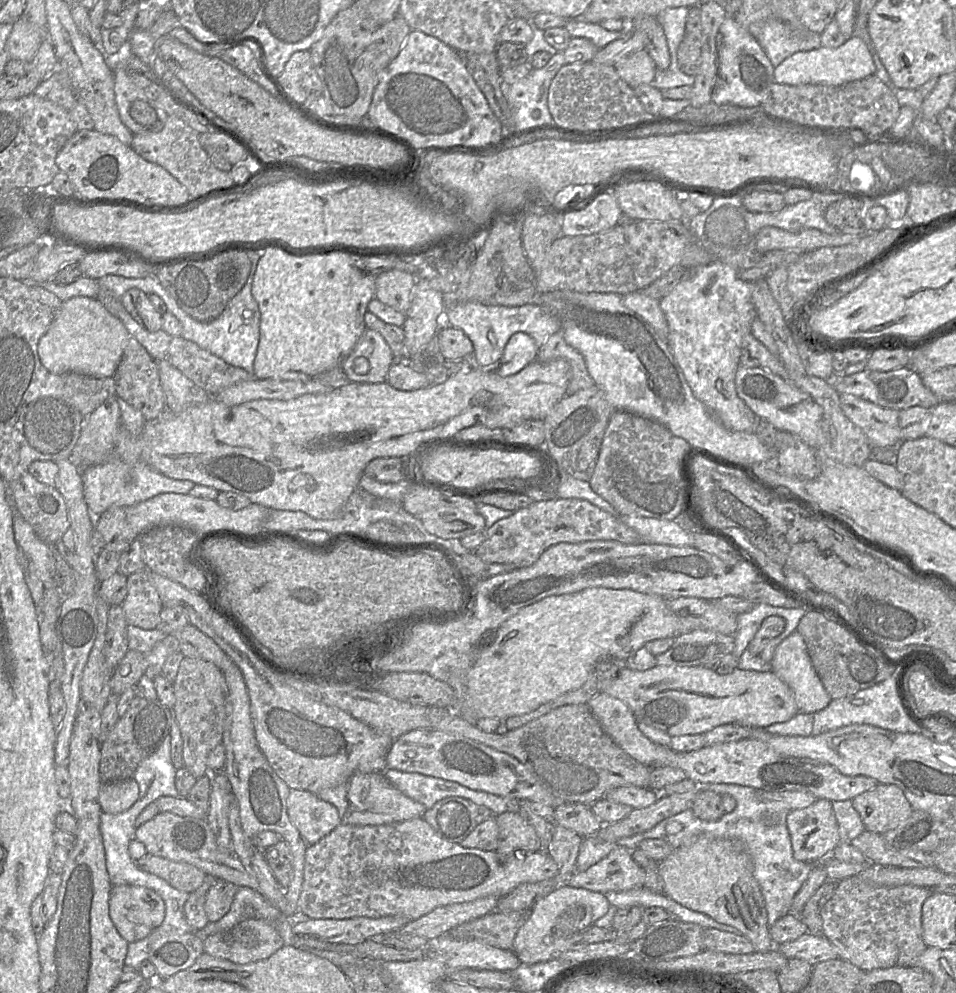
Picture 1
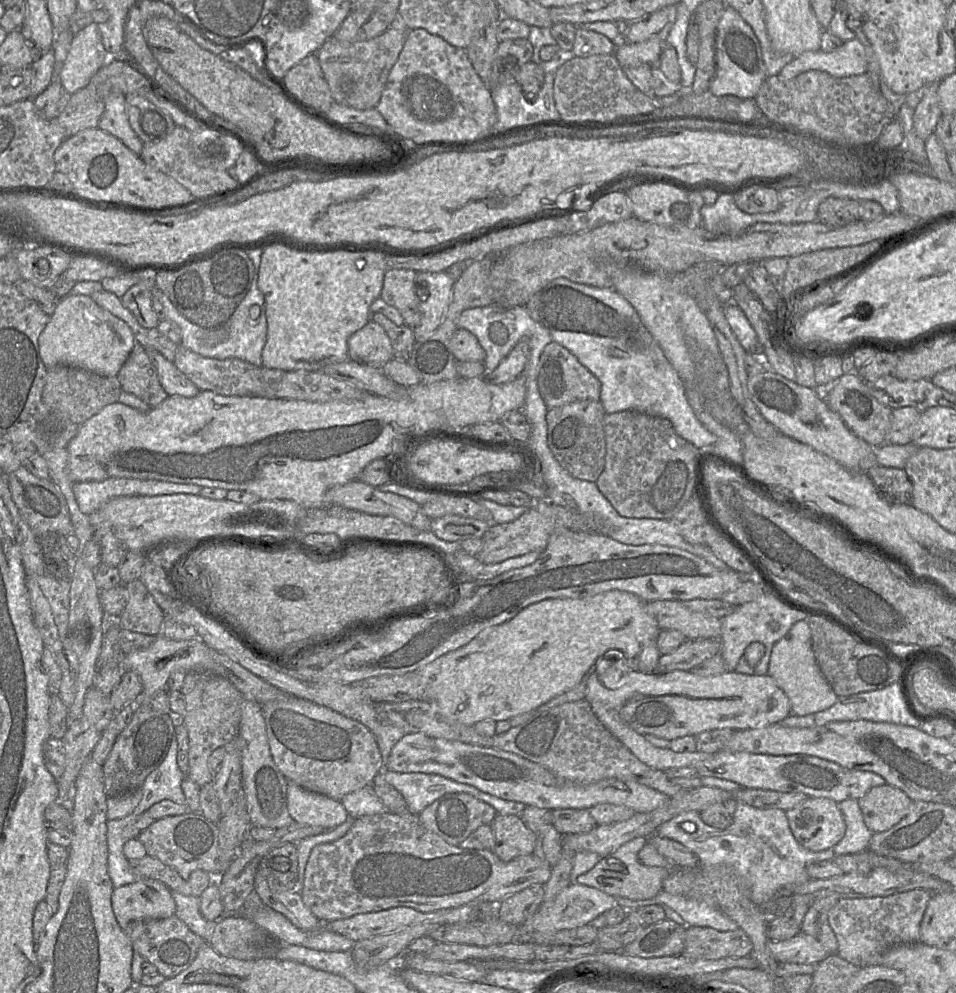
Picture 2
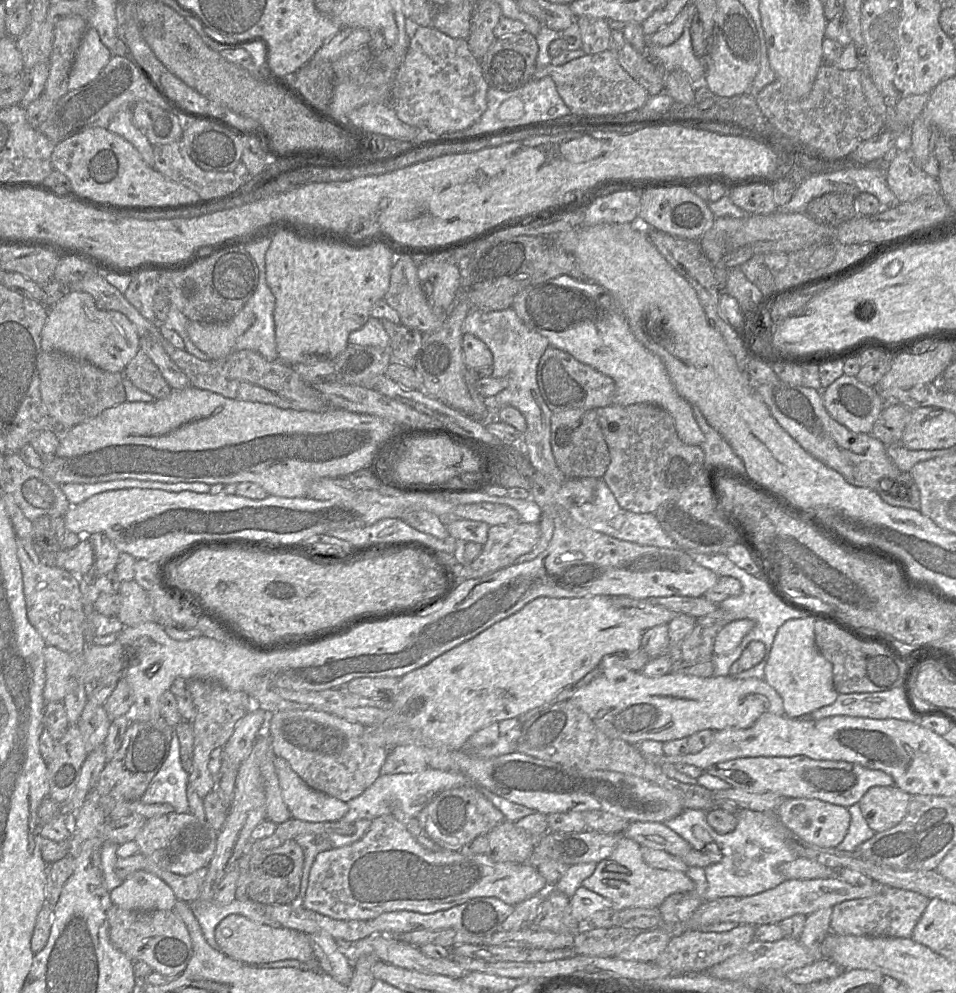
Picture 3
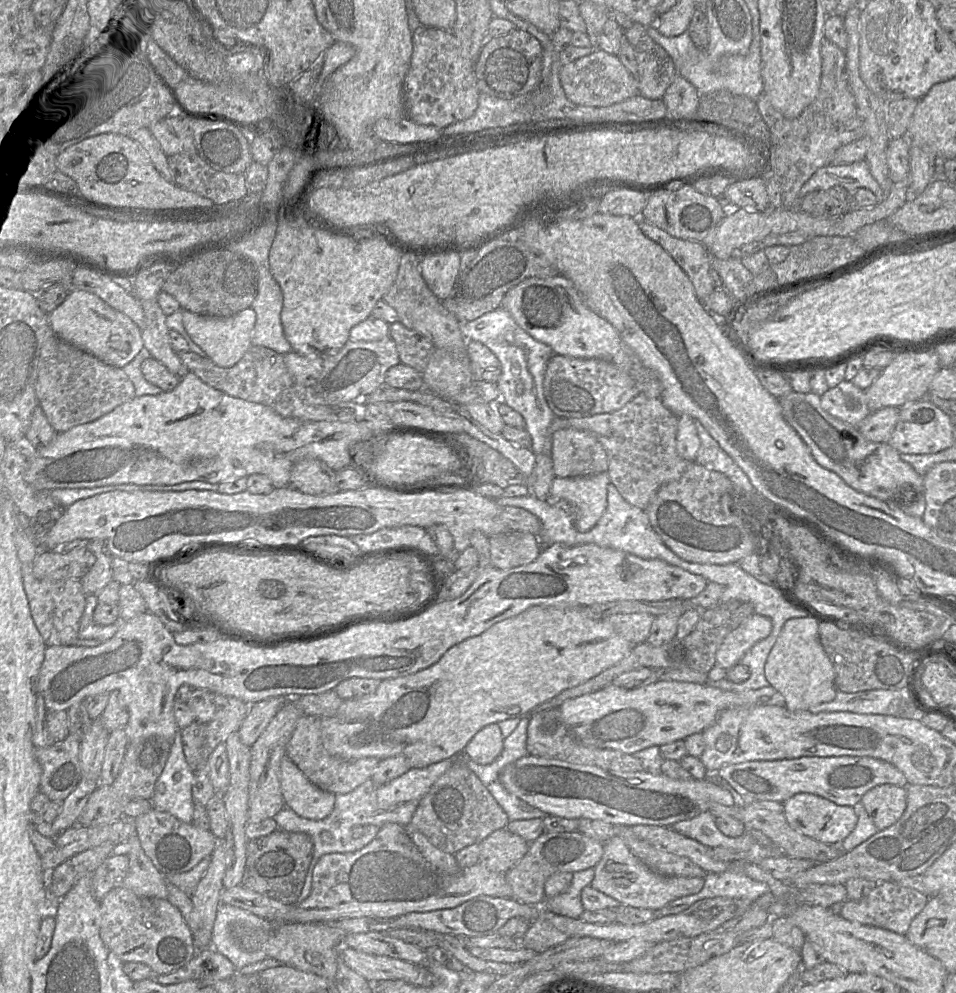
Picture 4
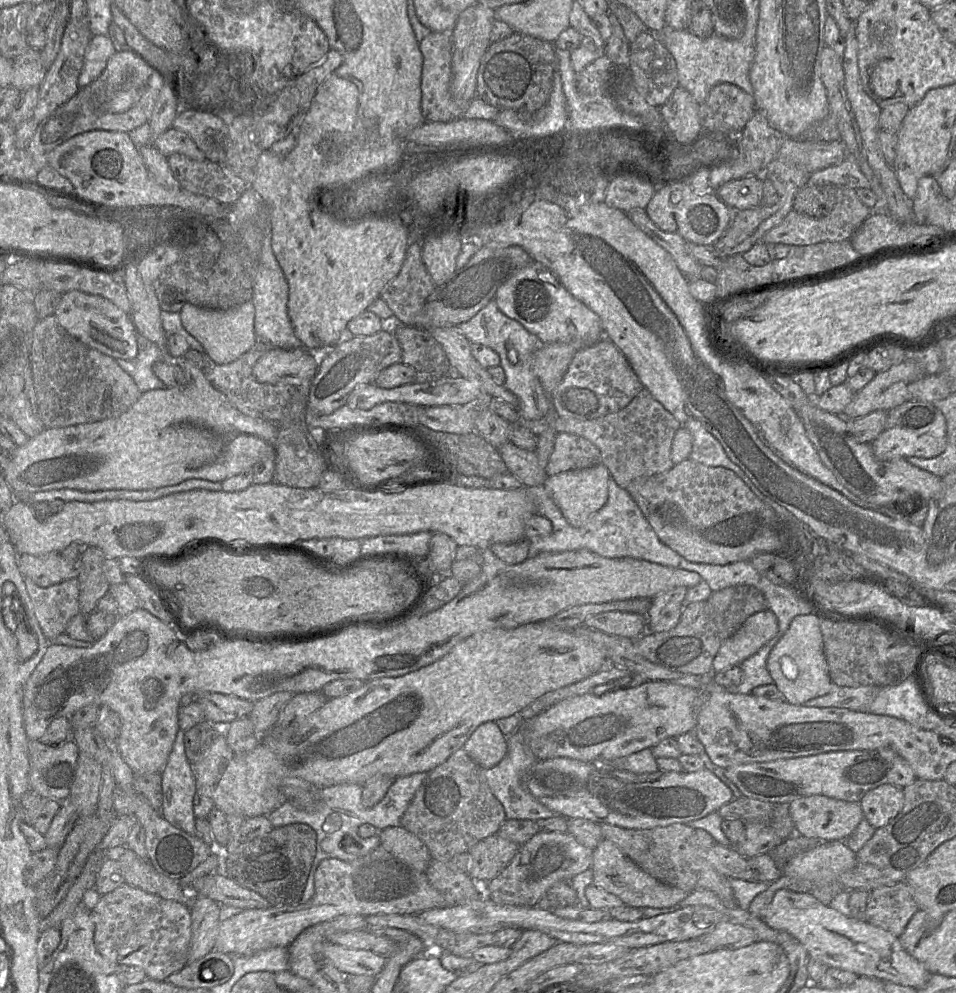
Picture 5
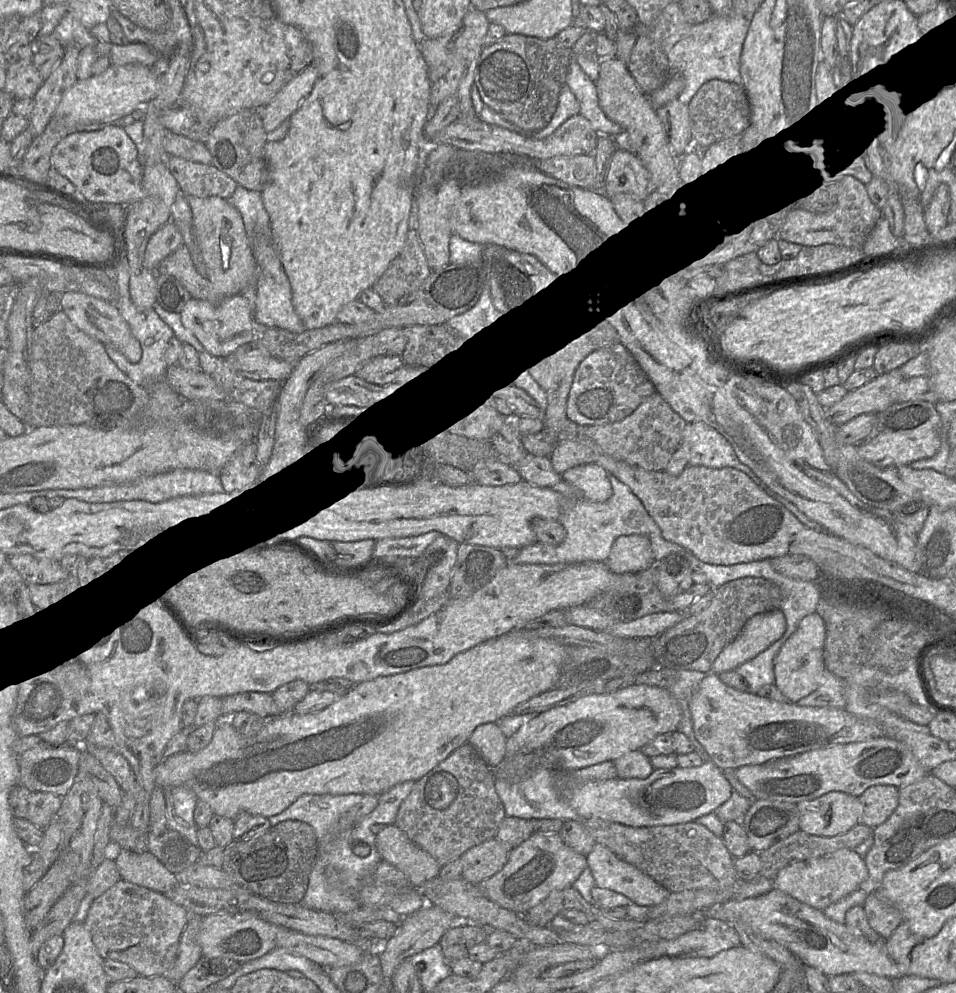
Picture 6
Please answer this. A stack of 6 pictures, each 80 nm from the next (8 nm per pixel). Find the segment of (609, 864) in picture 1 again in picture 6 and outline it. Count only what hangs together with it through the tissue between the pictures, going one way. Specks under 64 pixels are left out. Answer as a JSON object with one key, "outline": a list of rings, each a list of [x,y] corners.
{"outline":[[[595,843],[592,851],[586,856],[588,868],[599,888],[609,889],[629,898],[638,906],[653,907],[664,902],[670,891],[660,885],[649,875],[632,864],[625,862],[610,849],[600,843]]]}

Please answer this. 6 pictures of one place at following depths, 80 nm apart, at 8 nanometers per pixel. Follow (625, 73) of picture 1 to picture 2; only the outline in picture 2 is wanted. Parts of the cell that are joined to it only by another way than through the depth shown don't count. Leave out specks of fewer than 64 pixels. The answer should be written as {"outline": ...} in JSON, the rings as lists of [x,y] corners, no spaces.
{"outline":[[[654,36],[649,40],[641,43],[626,43],[618,45],[617,49],[614,52],[614,55],[622,68],[638,67],[644,64],[655,65],[657,62],[659,66],[660,54],[665,47],[665,42],[666,39]]]}

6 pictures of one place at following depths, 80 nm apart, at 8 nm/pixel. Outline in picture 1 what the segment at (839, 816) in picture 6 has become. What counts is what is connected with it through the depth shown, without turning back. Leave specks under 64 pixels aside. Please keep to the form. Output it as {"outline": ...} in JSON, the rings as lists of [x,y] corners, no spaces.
{"outline":[[[818,798],[813,804],[791,810],[787,816],[795,859],[813,863],[840,844],[839,825],[832,801]]]}

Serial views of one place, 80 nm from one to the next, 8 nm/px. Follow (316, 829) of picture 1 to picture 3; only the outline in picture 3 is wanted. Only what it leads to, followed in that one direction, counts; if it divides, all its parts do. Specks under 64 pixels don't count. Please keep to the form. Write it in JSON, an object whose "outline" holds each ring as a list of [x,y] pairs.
{"outline":[[[275,756],[274,766],[283,801],[292,818],[306,822],[331,822],[347,813],[346,802],[310,788],[285,759]]]}

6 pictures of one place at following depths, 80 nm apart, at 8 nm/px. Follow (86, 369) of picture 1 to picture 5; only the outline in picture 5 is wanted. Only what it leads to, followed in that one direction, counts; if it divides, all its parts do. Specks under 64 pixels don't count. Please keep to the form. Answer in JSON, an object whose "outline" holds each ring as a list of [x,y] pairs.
{"outline":[[[77,290],[69,291],[62,295],[54,316],[71,336],[116,361],[131,361],[138,354],[137,330],[130,315],[107,299]]]}

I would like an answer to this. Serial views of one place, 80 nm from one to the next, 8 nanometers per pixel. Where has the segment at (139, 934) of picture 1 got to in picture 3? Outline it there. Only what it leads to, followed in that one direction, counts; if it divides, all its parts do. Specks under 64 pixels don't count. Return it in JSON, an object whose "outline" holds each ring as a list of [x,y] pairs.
{"outline":[[[138,871],[110,892],[113,905],[125,910],[172,910],[177,898],[172,889],[156,875]]]}

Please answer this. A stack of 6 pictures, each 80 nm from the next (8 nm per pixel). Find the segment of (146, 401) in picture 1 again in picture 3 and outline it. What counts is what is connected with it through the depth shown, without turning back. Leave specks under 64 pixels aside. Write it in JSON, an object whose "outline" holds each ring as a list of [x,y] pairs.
{"outline":[[[141,349],[126,365],[124,374],[135,387],[152,395],[156,400],[166,398],[172,391],[158,367]]]}

